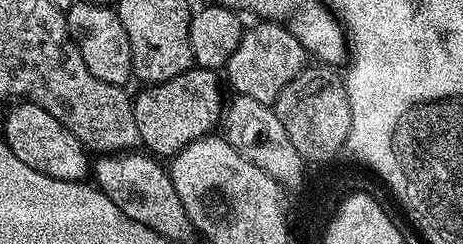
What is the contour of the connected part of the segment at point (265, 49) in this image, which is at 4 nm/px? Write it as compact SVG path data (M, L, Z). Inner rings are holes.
M255 21L243 32L237 49L233 49L233 57L229 57L225 68L225 83L232 87L235 95L253 97L253 101L274 104L276 97L281 93L297 73L301 73L308 66L309 56L307 50L293 37L293 33L282 23L270 21Z

